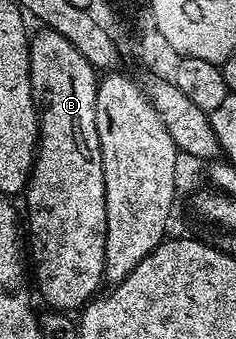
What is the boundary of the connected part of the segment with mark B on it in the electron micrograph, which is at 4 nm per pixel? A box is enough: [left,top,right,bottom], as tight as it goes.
[24,28,106,312]

